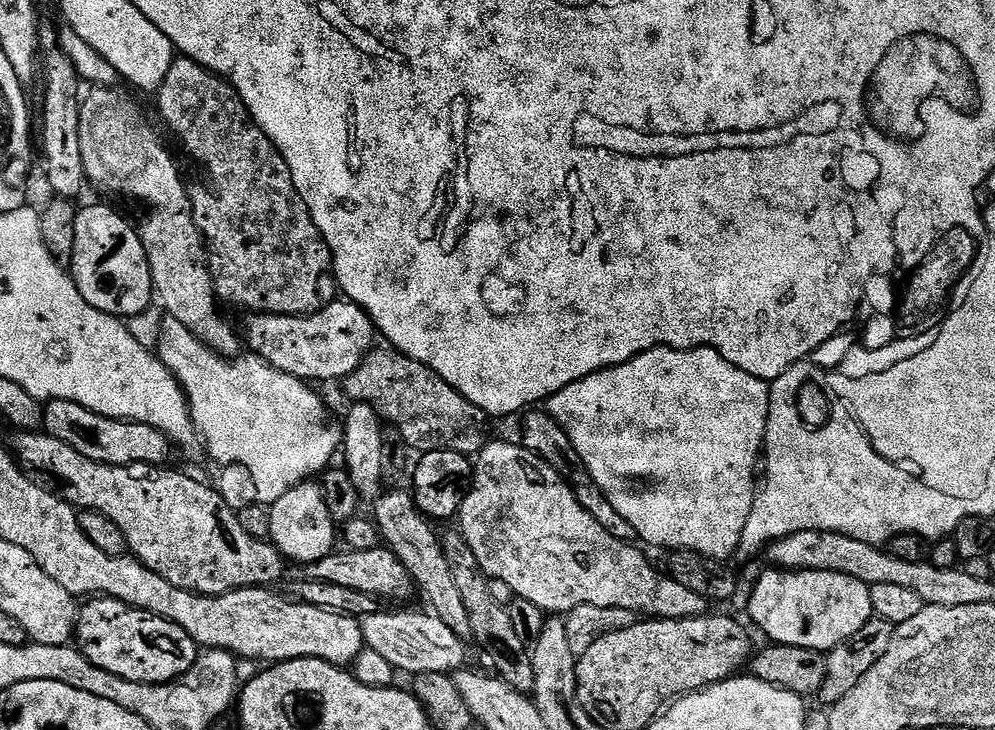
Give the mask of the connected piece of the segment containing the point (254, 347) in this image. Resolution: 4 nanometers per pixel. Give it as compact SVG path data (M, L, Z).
M339 298L333 304L325 303L315 312L306 316L279 316L273 312L254 312L245 315L244 328L242 327L242 340L249 353L255 354L265 360L271 368L297 376L305 382L312 380L343 381L367 358L373 351L378 340L376 325L373 324L368 313L363 308L353 304L347 298Z

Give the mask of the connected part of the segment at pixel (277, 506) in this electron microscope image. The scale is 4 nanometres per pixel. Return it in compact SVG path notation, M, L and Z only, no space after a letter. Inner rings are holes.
M305 482L286 490L278 502L271 504L269 520L270 543L284 555L285 561L292 563L293 560L297 566L303 566L333 552L338 526L330 518L330 510L326 510L319 483Z

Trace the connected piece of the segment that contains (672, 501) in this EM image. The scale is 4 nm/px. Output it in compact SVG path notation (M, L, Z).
M651 348L650 351L644 352L641 356L635 356L634 359L626 361L625 364L619 364L613 368L603 368L601 372L590 374L586 378L582 378L578 382L574 382L570 386L566 386L562 390L558 390L546 401L546 411L549 416L553 416L555 420L562 426L562 430L566 430L566 434L570 438L570 442L574 442L574 450L578 450L578 454L582 458L582 462L586 466L586 470L590 470L590 474L594 478L596 485L606 494L606 498L610 502L610 506L614 506L614 510L618 510L618 514L622 514L622 518L626 518L626 522L630 522L630 526L634 526L637 537L648 544L653 544L656 548L668 548L667 550L683 550L685 552L701 552L703 556L709 556L712 560L731 561L731 556L737 555L740 543L742 542L742 530L746 530L746 518L750 518L750 510L756 501L756 493L758 491L758 465L762 460L764 450L764 435L766 434L766 422L768 421L768 411L770 410L770 384L767 380L759 380L754 378L754 374L746 374L746 370L738 370L730 362L726 362L726 358L722 358L722 354L718 354L713 348Z

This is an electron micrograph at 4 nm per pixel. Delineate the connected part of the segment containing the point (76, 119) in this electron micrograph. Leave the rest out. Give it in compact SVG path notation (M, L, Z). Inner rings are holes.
M54 50L43 57L42 64L48 67L48 85L44 88L44 152L46 154L46 176L54 194L63 200L79 201L79 197L88 187L85 174L85 163L82 162L80 148L80 110L82 107L82 81L78 70L74 70L74 62L61 50Z

